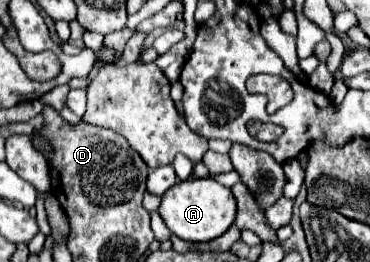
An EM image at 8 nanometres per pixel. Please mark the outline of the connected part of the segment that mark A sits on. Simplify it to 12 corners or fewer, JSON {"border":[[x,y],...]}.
{"border":[[212,177],[180,181],[160,217],[184,241],[212,241],[236,219]]}

